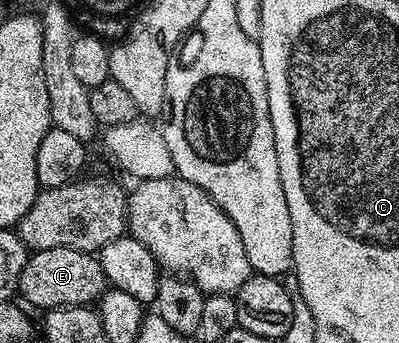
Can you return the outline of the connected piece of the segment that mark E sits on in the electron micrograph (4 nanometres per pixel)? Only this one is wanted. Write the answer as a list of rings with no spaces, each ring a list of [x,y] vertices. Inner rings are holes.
[[[52,247],[31,252],[18,280],[18,293],[23,297],[21,300],[41,311],[67,309],[70,305],[93,306],[107,288],[108,282],[97,256],[72,247]]]

